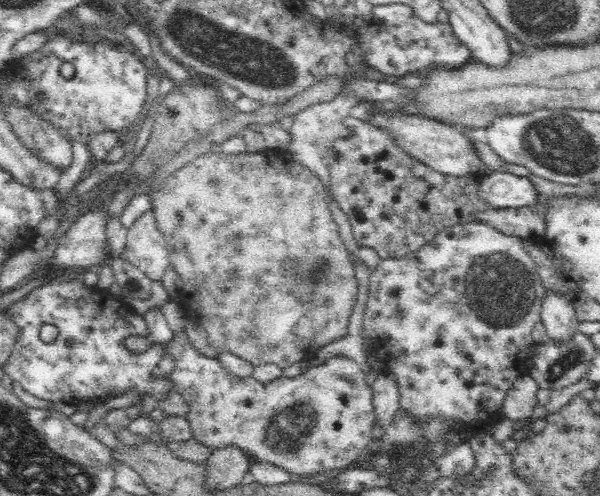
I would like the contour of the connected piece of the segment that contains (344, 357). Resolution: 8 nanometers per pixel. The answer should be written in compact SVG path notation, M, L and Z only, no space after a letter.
M185 329L172 334L171 339L161 344L161 347L163 356L169 355L174 363L172 372L167 376L171 388L189 405L185 419L191 430L191 439L211 451L241 449L247 458L249 472L259 464L271 464L288 475L297 476L297 479L319 475L356 461L369 445L372 423L376 419L372 389L367 386L367 375L361 365L348 353L333 353L323 363L312 364L296 377L281 376L263 383L254 375L239 377L223 367L218 357L207 357L205 353L197 351Z

